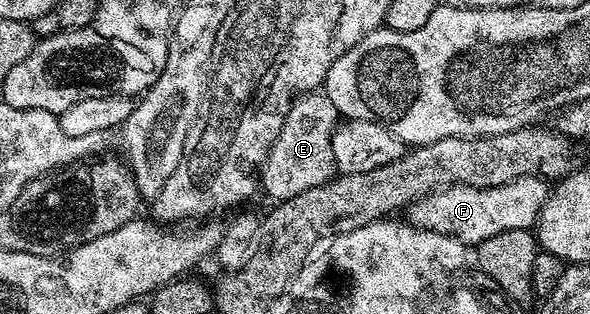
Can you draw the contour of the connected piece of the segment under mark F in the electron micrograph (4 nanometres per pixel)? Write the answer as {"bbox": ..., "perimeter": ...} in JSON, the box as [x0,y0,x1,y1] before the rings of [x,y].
{"bbox":[406,175,549,247],"perimeter":[[[539,175],[519,177],[505,185],[485,189],[473,185],[450,185],[412,202],[406,210],[406,220],[420,229],[438,231],[458,238],[465,246],[475,247],[490,239],[490,235],[498,235],[502,231],[532,229],[540,218],[549,192],[549,182]]]}

